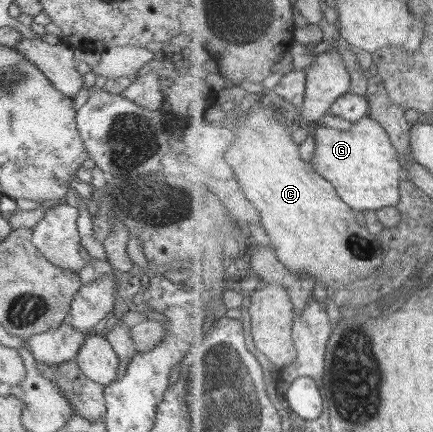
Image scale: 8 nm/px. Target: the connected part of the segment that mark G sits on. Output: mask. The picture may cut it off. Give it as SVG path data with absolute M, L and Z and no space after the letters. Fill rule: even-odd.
M370 115L357 120L354 130L338 130L326 125L315 128L315 136L317 151L312 158L314 168L338 187L340 195L352 208L363 213L402 203L406 165L384 123Z

